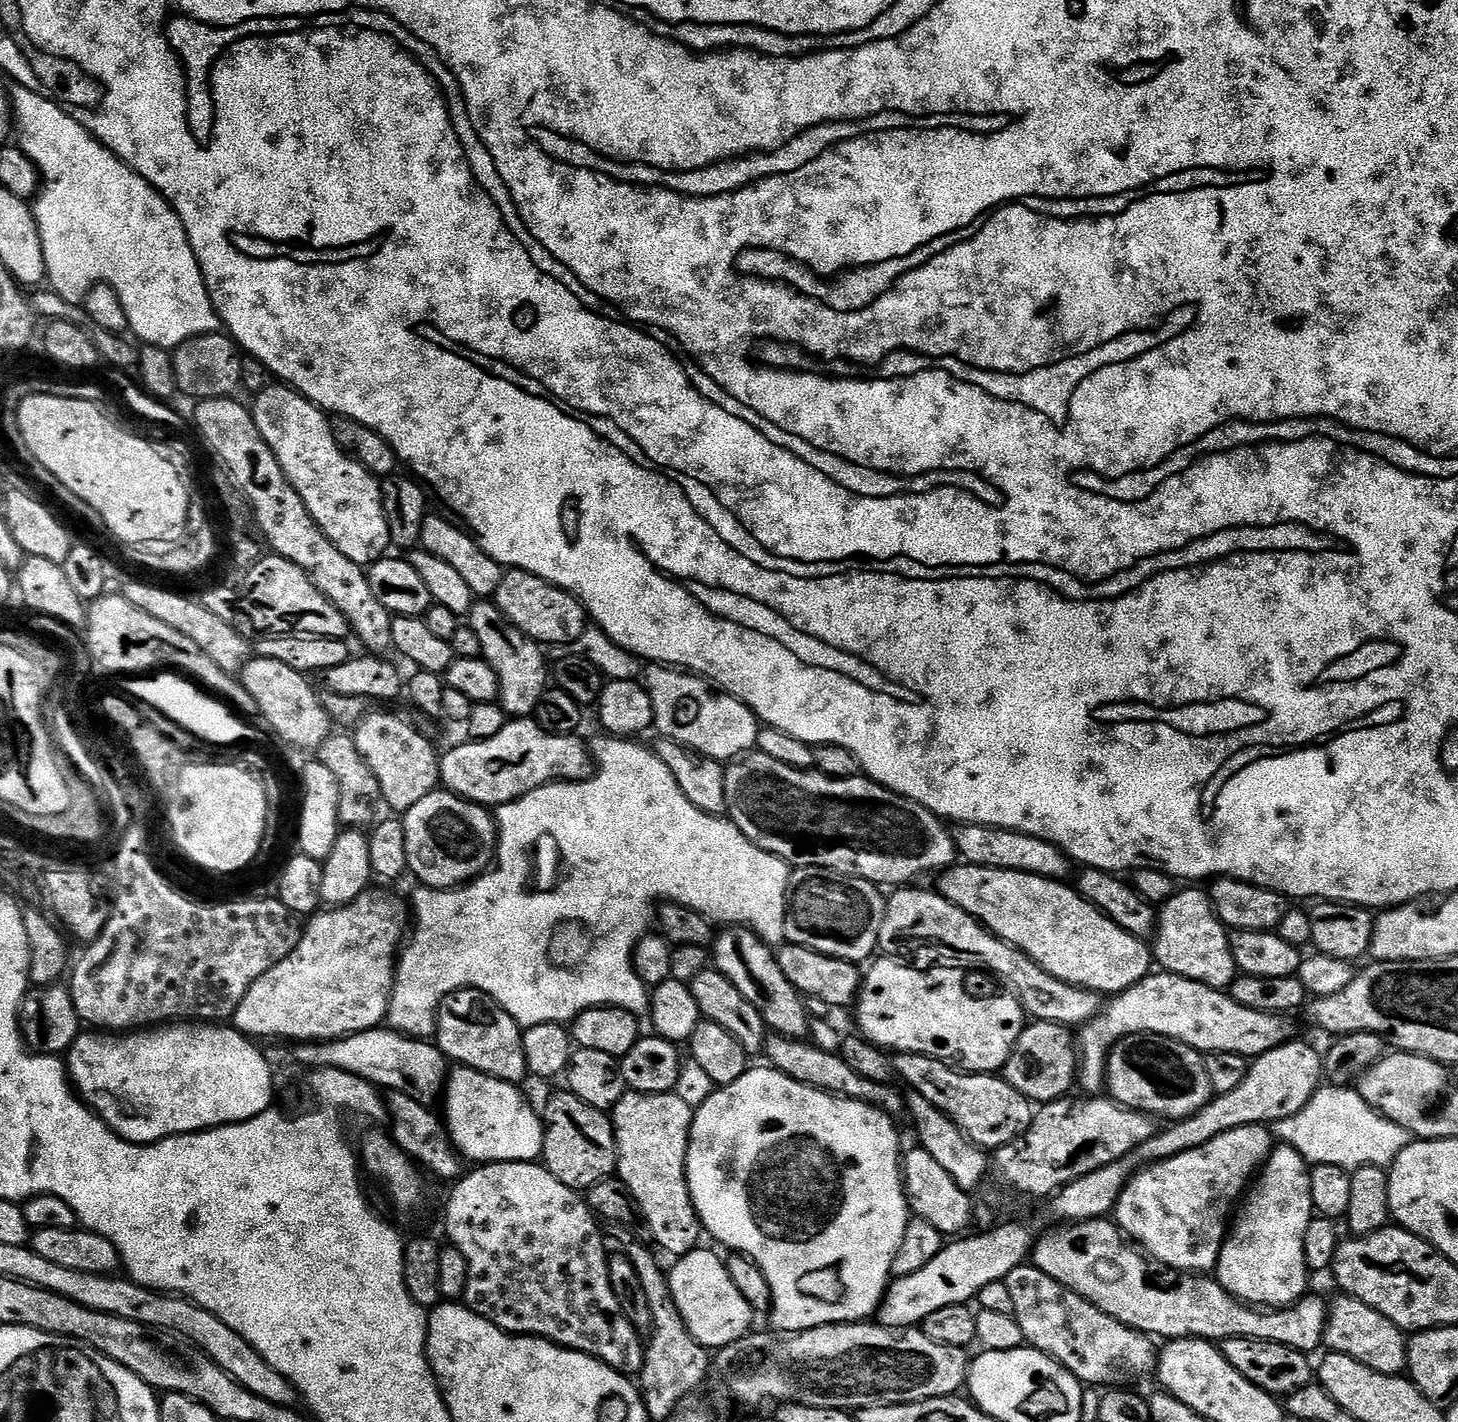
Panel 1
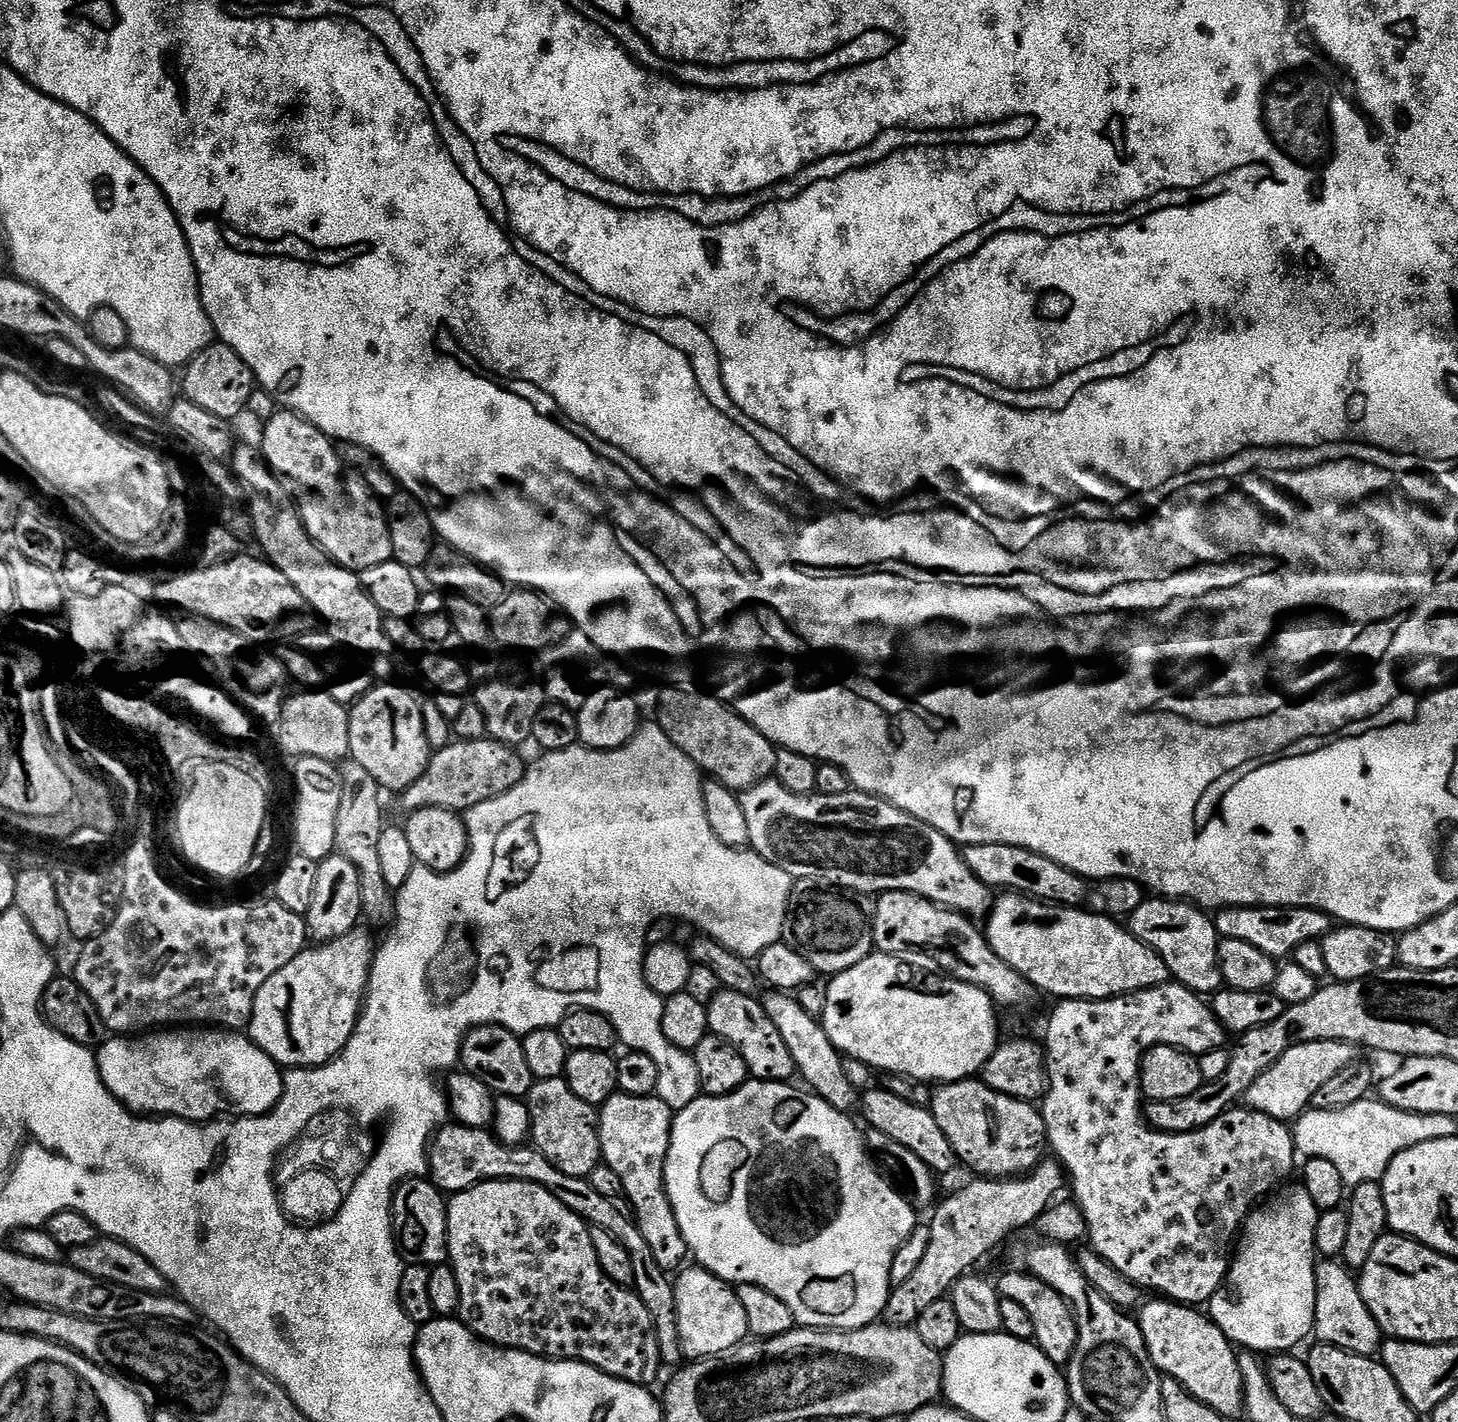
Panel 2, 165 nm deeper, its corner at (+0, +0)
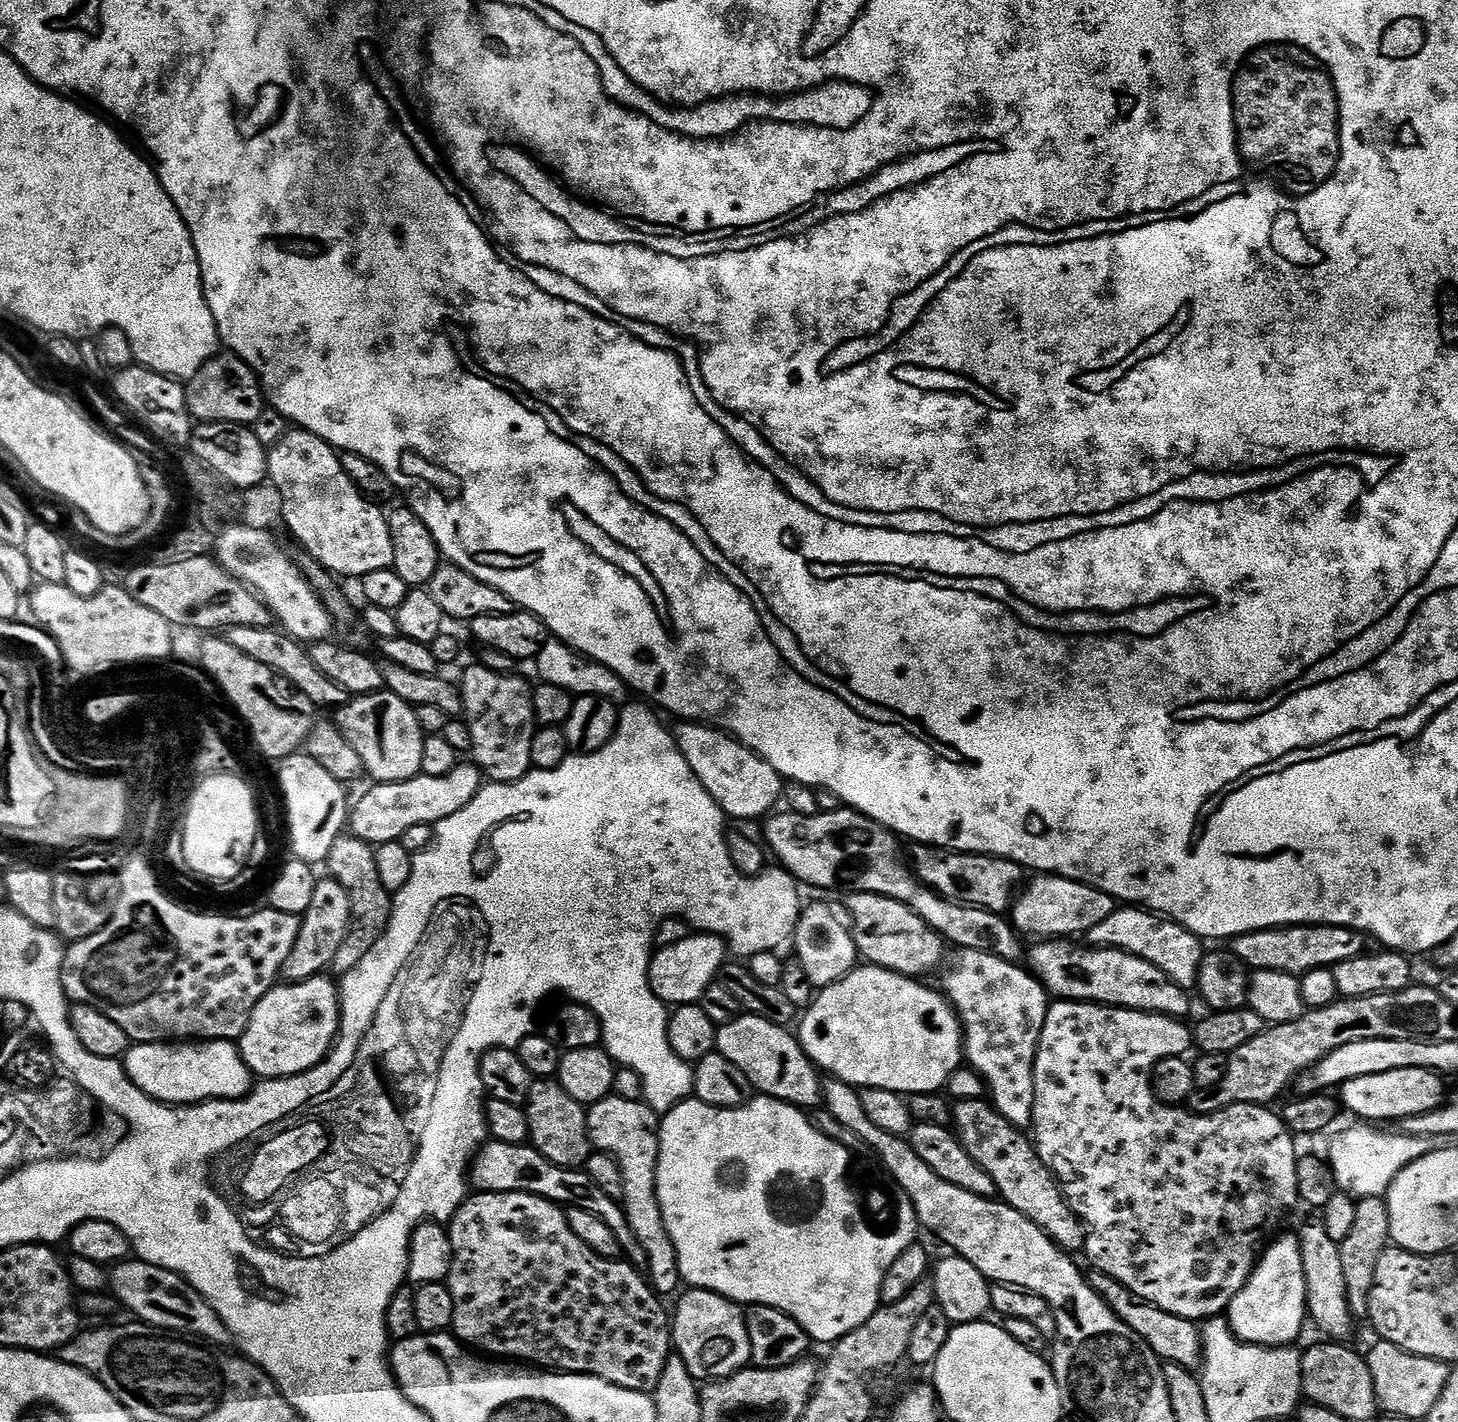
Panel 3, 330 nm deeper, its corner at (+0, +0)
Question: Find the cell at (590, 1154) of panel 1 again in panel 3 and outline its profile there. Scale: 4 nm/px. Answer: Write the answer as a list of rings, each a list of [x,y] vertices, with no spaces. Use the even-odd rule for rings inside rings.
[[[552,1078],[533,1079],[528,1103],[523,1105],[528,1116],[528,1138],[533,1148],[554,1162],[559,1168],[583,1169],[592,1155],[592,1139],[588,1133],[588,1114],[585,1105],[579,1104],[559,1082]]]

